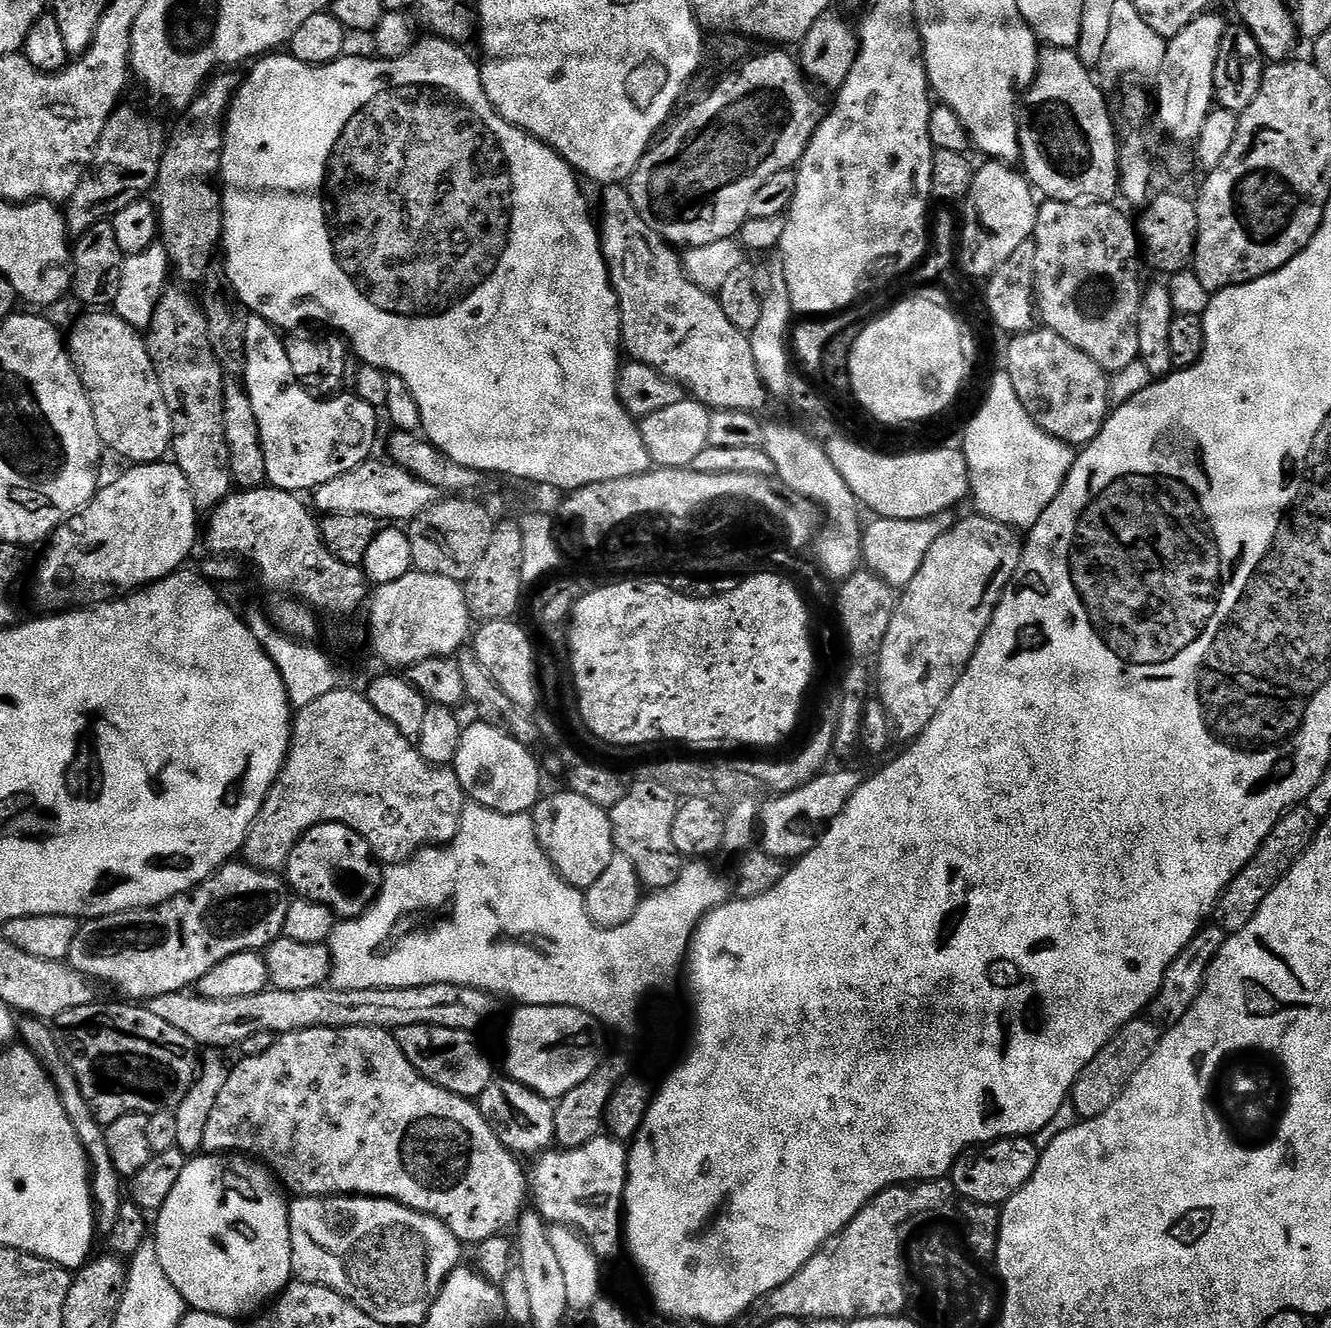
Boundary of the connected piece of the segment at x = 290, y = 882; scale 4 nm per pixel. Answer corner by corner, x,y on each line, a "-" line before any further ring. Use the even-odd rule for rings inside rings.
339,822
319,824
308,831
294,846
286,869
286,883
297,897
326,906
340,920
361,916
380,895
383,880
382,865
366,838

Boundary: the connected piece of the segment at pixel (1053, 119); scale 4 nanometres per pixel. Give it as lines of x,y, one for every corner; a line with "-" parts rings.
1049,48
1041,51
1039,61
1036,65
1036,76
1028,91
1023,93
1022,107
1018,112
1018,127
1020,130
1020,160
1022,171
1028,177
1033,189
1041,197
1049,200
1071,200
1073,202
1108,202
1117,195
1120,187
1120,144
1118,136
1116,140
1117,125
1114,123
1114,116
1108,113
1108,104
1104,101
1104,92
1099,88
1097,77
1080,61
1080,55
1070,48

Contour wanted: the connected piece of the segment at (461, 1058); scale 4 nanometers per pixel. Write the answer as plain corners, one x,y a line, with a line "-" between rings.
402,1026
395,1029
394,1035
402,1054
430,1082
439,1088
450,1090
459,1096
479,1098
482,1090
490,1086
494,1079
492,1064
484,1057
480,1044
473,1033
462,1030
450,1030
446,1026

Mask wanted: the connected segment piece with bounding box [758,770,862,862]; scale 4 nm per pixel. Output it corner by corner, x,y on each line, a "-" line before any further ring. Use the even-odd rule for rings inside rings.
825,770
812,781
793,792
777,795
768,805
761,807
758,812
758,844
766,855
773,856
783,862
795,862
805,856
817,840
821,832
831,824
854,798
862,783
862,776
856,772
831,772

